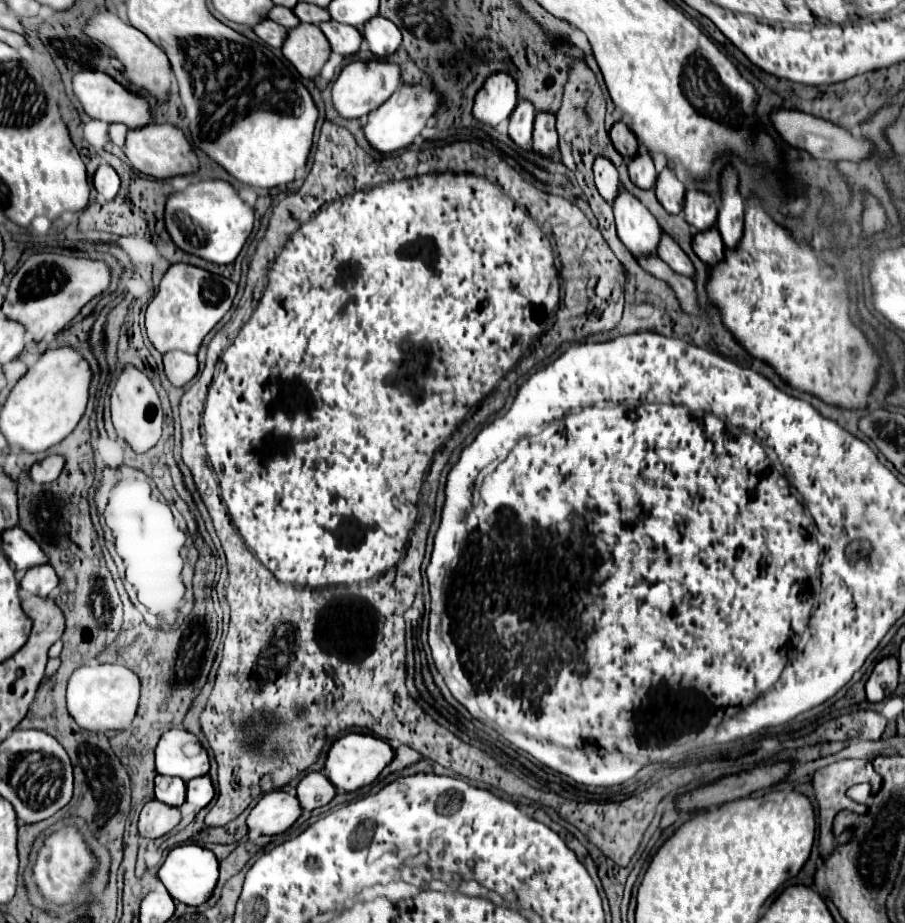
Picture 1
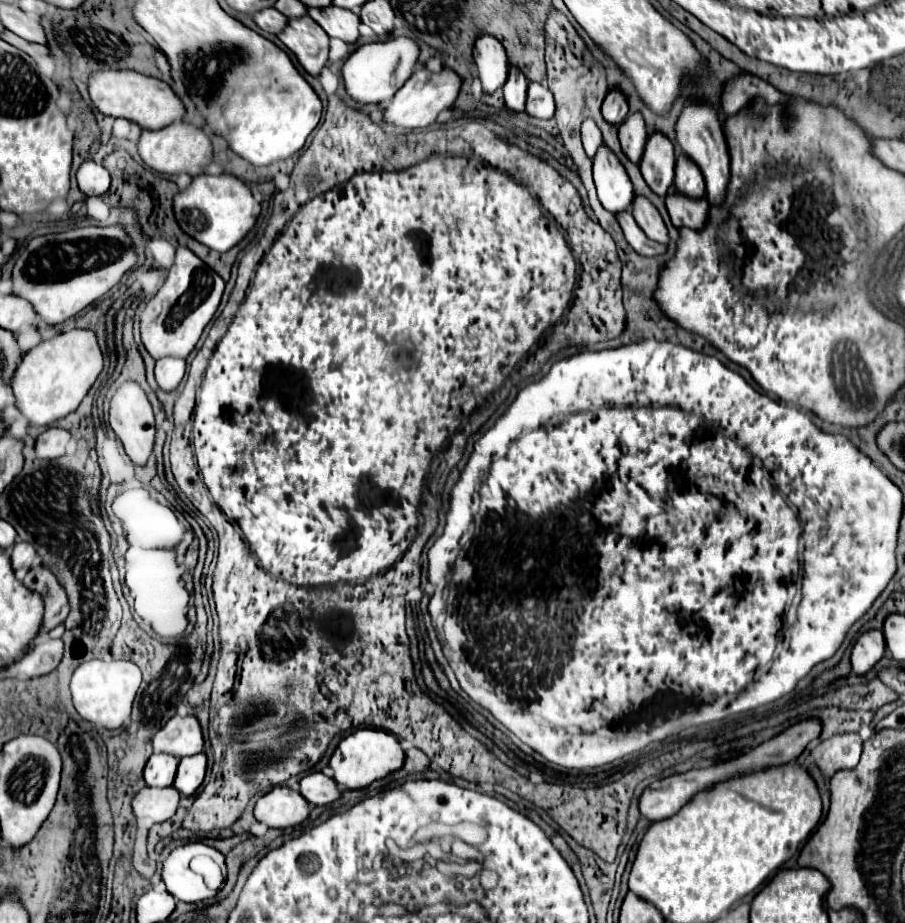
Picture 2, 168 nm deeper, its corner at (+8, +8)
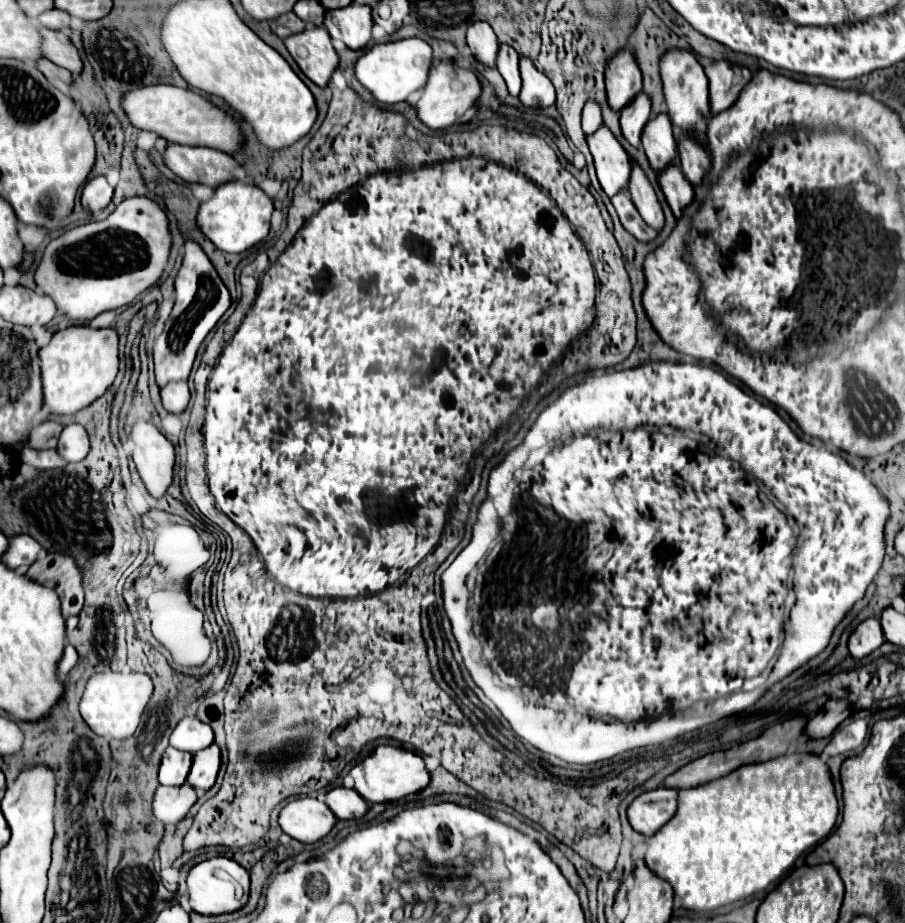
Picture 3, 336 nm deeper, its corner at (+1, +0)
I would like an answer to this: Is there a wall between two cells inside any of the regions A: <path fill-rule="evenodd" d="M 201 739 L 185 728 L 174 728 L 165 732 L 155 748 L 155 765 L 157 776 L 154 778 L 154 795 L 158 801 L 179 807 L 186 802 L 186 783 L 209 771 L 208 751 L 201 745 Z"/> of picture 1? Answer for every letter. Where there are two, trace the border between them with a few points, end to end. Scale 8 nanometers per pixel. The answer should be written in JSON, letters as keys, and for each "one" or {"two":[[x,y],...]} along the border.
{"A":{"two":[[158,774],[176,775],[185,784]]}}

